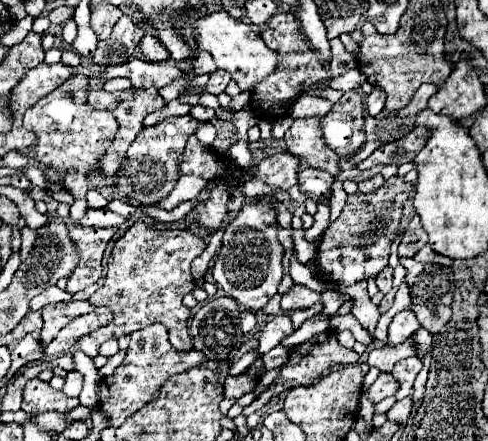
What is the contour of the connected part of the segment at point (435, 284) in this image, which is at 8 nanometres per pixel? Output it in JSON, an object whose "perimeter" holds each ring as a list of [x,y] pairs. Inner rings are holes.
{"perimeter":[[[401,259],[403,267],[407,269],[407,285],[411,289],[411,301],[417,305],[451,305],[455,279],[449,267],[441,267],[435,263],[419,263],[415,259]]]}

